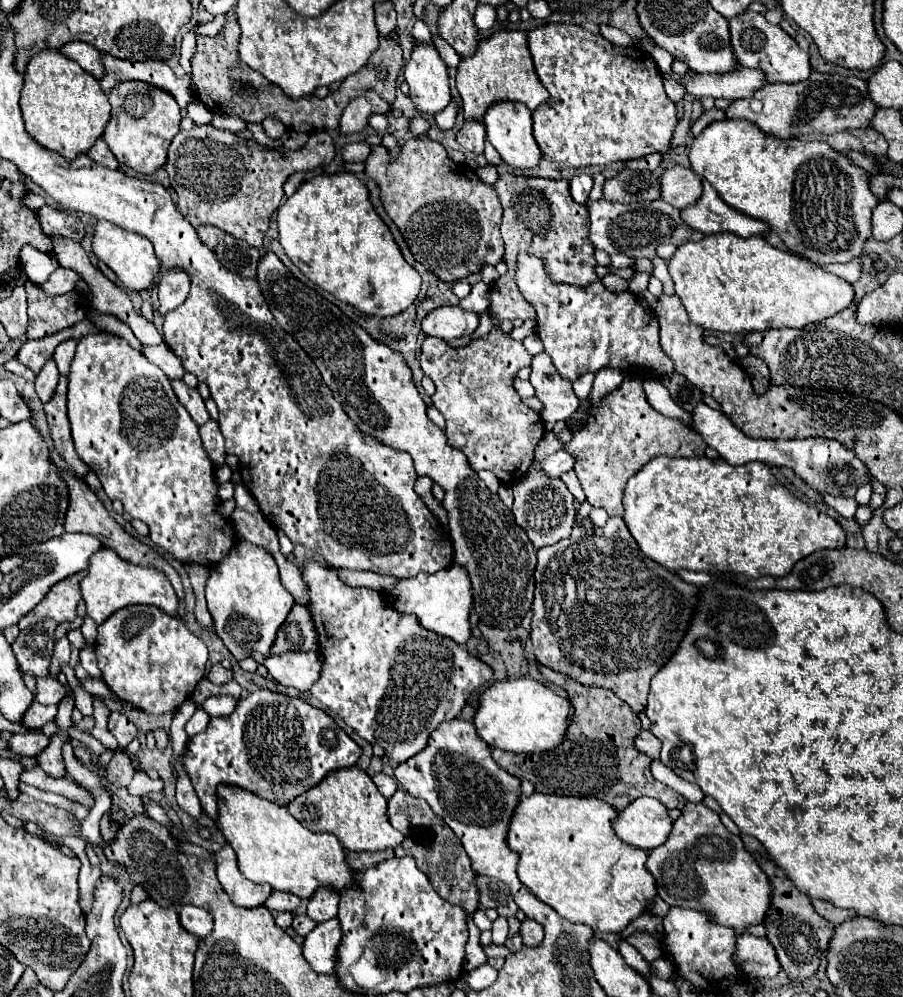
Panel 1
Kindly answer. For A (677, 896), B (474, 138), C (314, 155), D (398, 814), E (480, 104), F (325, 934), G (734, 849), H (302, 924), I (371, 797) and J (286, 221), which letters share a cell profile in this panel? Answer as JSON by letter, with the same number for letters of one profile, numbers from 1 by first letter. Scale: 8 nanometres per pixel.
{"A":1,"B":2,"C":3,"D":4,"E":5,"F":6,"G":1,"H":7,"I":8,"J":9}

